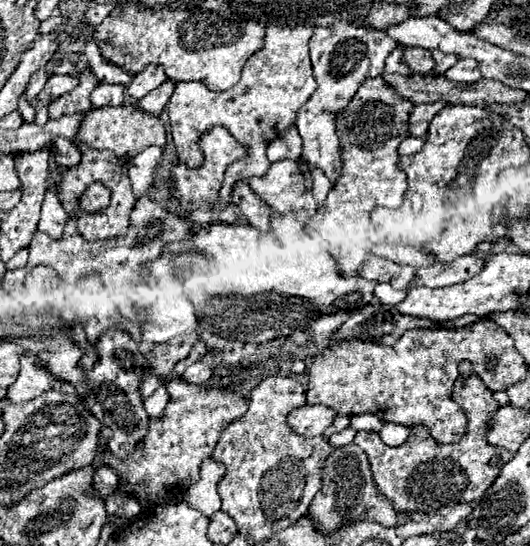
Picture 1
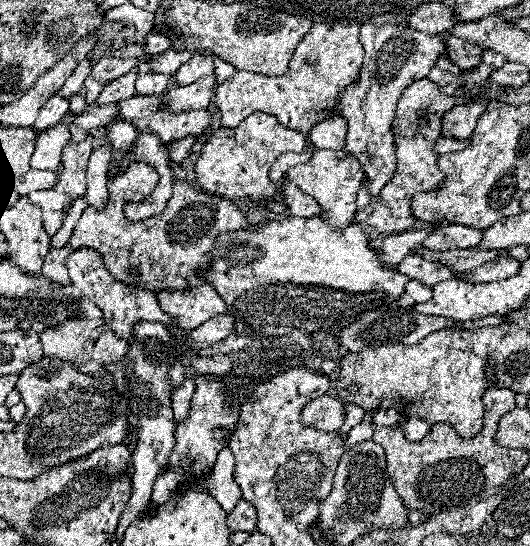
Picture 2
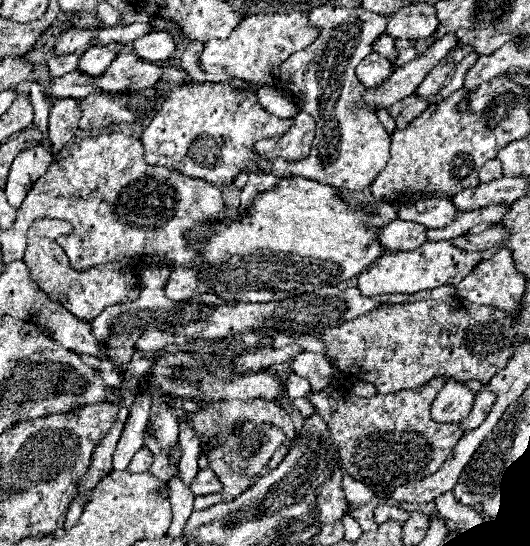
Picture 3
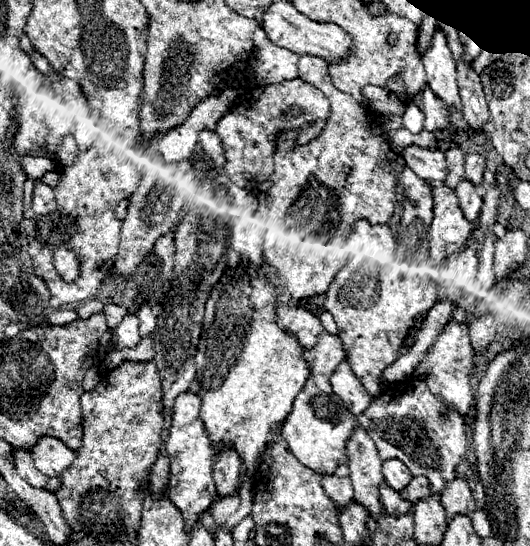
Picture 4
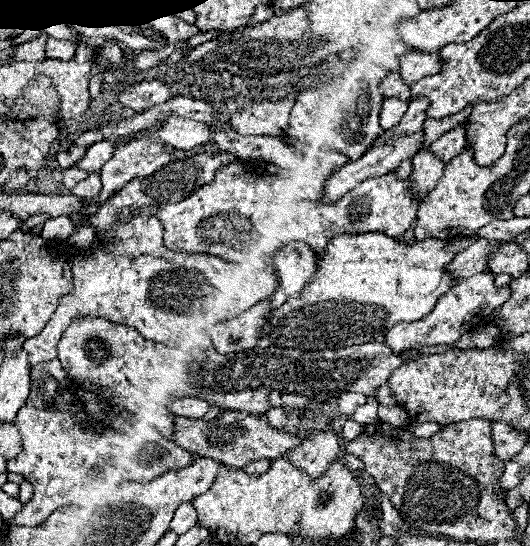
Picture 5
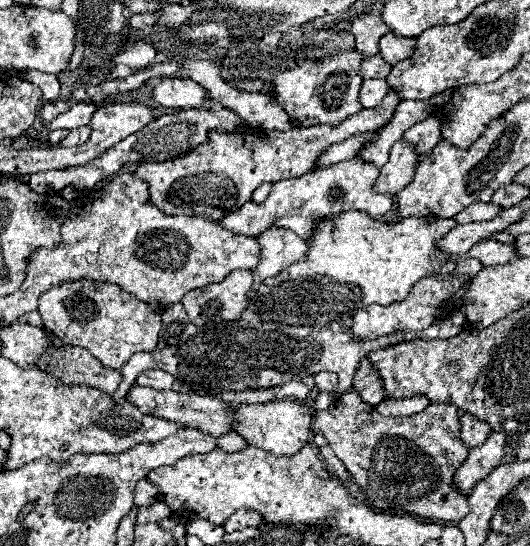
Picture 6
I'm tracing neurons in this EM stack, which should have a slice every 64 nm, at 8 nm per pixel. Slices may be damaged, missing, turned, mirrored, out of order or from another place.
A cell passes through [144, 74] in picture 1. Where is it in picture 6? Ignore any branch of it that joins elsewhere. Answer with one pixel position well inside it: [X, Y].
[172, 94]

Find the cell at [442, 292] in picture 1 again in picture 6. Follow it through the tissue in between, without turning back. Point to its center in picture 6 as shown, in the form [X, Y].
[417, 312]

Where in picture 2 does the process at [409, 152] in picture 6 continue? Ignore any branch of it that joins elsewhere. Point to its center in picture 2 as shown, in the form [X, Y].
[461, 123]

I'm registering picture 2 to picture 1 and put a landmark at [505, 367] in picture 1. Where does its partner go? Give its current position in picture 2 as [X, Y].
[528, 370]

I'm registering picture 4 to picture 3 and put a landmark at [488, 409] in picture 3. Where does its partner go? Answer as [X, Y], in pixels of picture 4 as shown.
[35, 489]

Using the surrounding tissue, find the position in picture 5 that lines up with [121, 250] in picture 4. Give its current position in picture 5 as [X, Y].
[288, 453]

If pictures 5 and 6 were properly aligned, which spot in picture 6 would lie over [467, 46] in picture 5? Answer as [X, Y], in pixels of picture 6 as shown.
[450, 30]

